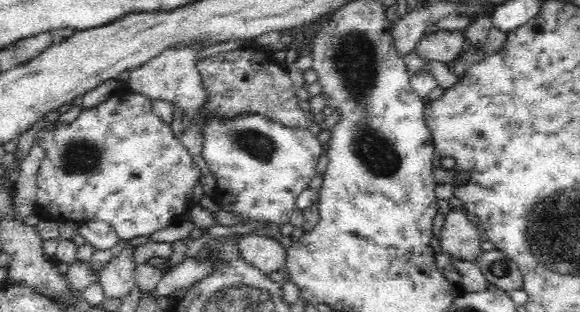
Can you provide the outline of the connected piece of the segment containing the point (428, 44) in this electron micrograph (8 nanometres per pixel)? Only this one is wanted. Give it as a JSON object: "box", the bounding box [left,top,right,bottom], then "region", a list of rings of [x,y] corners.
{"box":[414,30,467,64],"region":[[[438,30],[433,34],[423,36],[414,50],[422,60],[452,64],[467,47],[465,43],[463,30]]]}

